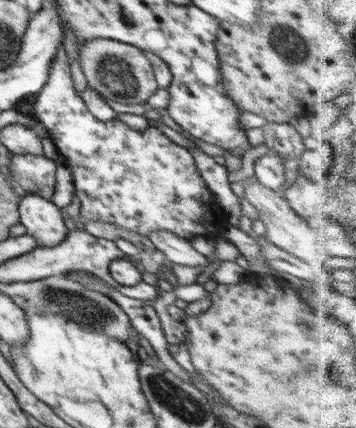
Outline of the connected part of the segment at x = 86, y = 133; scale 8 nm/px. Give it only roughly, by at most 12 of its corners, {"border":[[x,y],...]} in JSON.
{"border":[[64,46],[33,117],[72,171],[80,222],[223,235],[190,150],[98,120]]}

